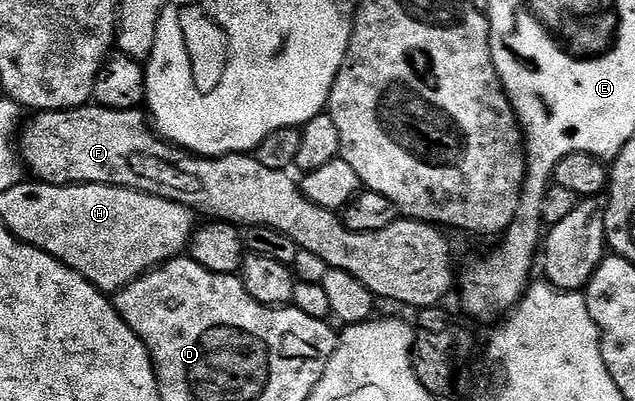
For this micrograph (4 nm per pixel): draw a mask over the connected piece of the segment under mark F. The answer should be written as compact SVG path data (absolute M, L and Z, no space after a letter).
M85 106L83 108L68 108L65 112L36 112L35 115L33 115L33 120L23 125L22 131L19 133L18 136L18 151L20 153L21 161L27 169L29 173L32 172L37 181L42 184L113 184L114 186L118 186L119 188L133 188L134 190L138 190L139 192L145 192L146 194L154 194L158 198L166 198L170 202L178 202L182 206L186 206L187 208L192 209L193 213L201 214L200 212L205 212L206 215L208 215L208 218L211 218L213 221L216 222L223 222L225 224L234 224L237 226L243 226L245 229L249 228L269 228L270 230L278 230L282 234L286 234L286 238L290 238L295 244L300 247L300 250L302 251L309 251L310 254L316 254L318 258L322 260L325 264L327 264L328 268L337 268L338 270L346 270L346 274L354 274L354 278L358 278L358 282L362 282L362 286L366 286L366 290L370 290L373 294L373 296L379 298L381 301L384 300L393 300L396 304L409 304L410 307L416 308L415 310L423 310L425 308L435 308L437 305L439 305L441 302L440 300L444 300L448 296L448 291L453 291L454 288L454 281L457 279L458 276L458 268L456 272L456 268L454 265L452 265L452 244L450 241L447 240L445 233L441 231L439 227L435 224L424 224L421 220L410 220L407 218L398 218L396 219L390 226L386 226L386 230L370 230L369 232L355 232L354 230L350 230L347 228L346 225L344 225L343 219L337 213L331 212L330 210L326 210L322 206L318 206L314 202L310 202L310 198L306 198L300 190L299 183L294 179L291 180L291 175L289 175L288 172L279 172L278 170L269 170L266 166L262 166L262 162L258 162L255 158L255 155L252 154L237 154L234 156L214 156L214 157L206 157L206 156L195 156L193 152L187 152L185 148L177 148L176 145L168 143L167 140L164 139L163 136L159 135L155 128L152 127L149 117L145 115L143 111L137 110L135 108L131 108L130 110L110 110L109 108L101 108L99 106Z

